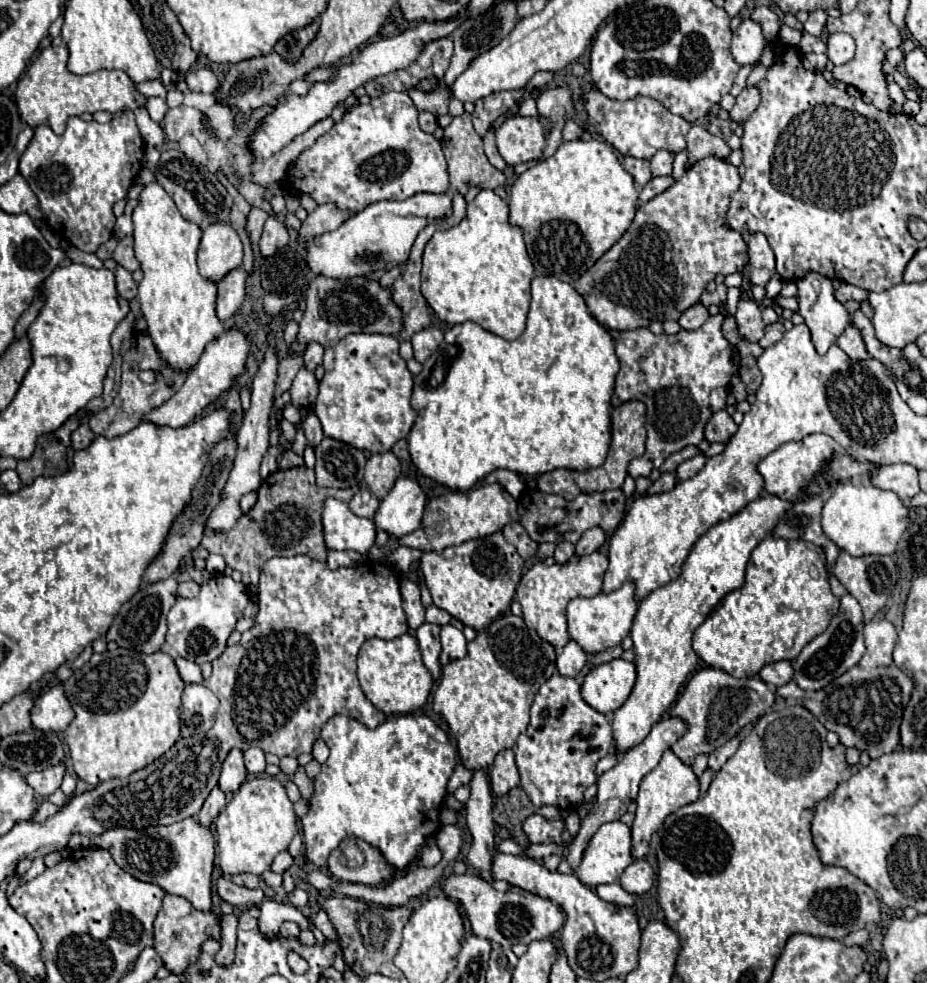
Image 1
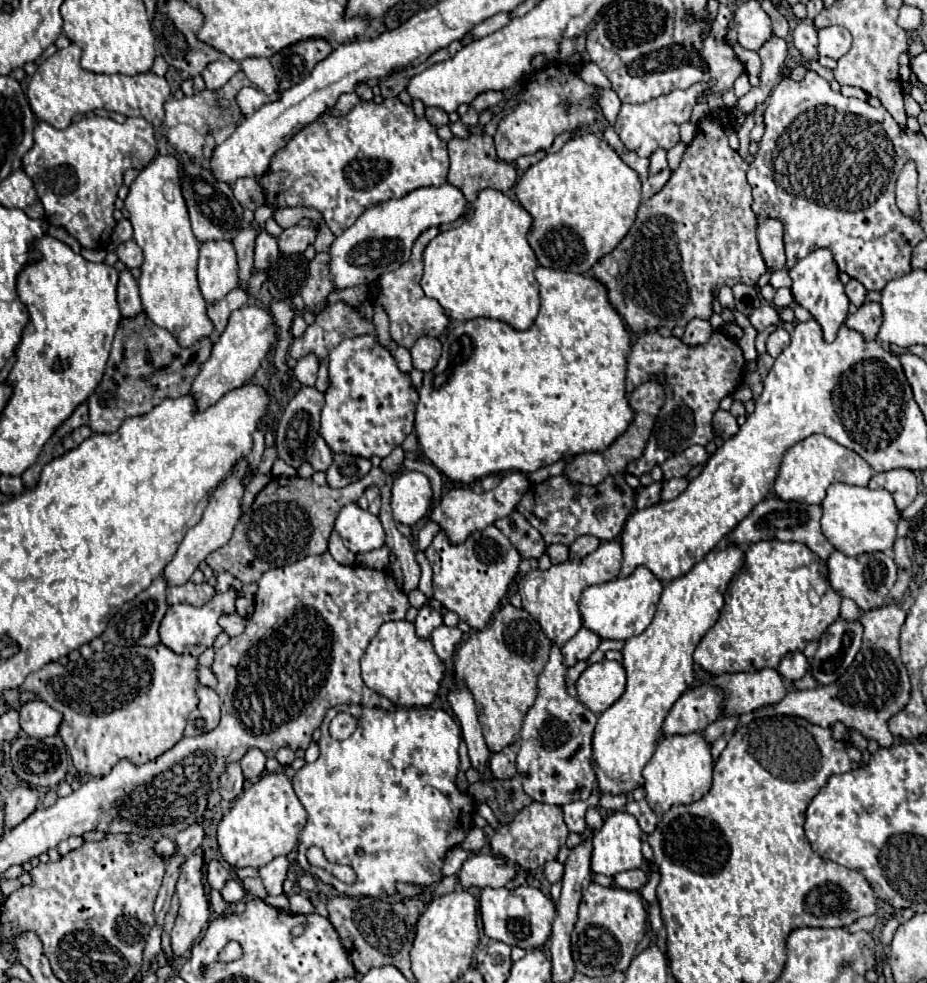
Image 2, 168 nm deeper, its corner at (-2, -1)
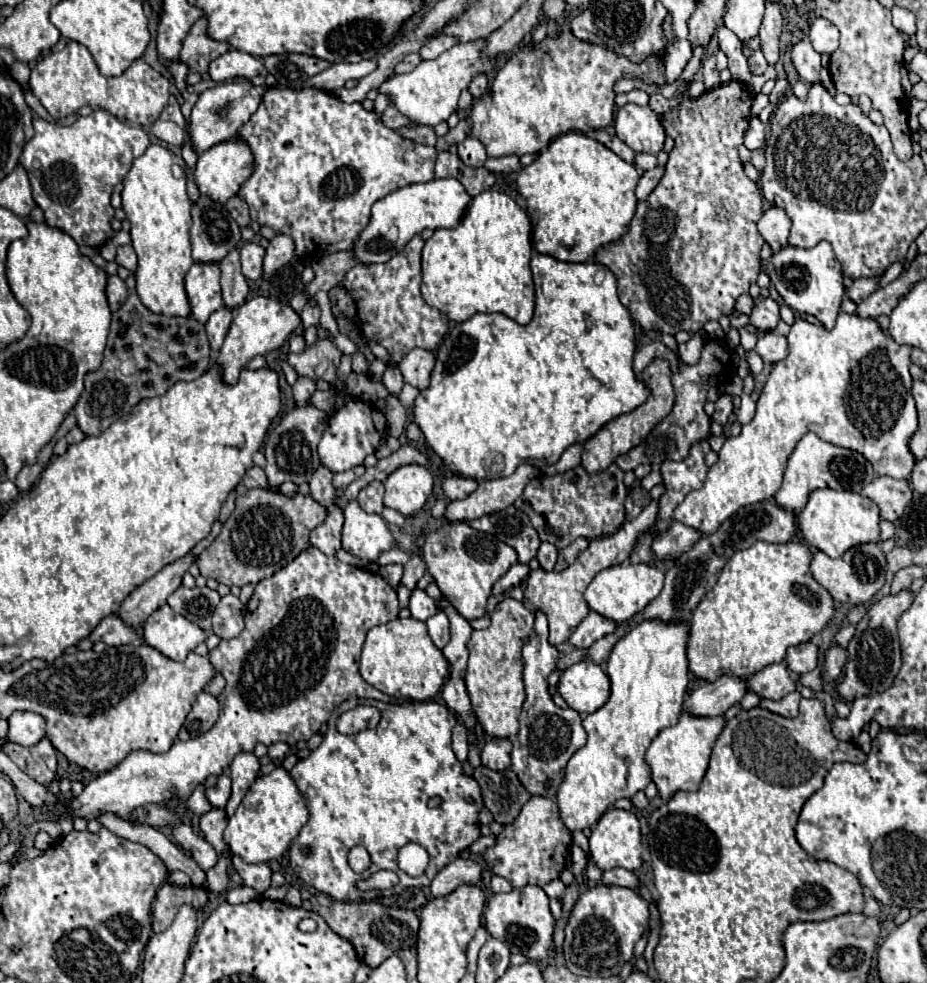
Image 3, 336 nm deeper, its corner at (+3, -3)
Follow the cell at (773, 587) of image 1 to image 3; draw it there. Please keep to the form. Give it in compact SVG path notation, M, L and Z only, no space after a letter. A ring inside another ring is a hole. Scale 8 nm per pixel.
M757 541L749 549L737 551L723 567L715 587L693 611L687 643L691 673L705 681L715 681L721 675L747 679L771 663L781 663L787 647L807 643L815 633L825 629L835 615L835 603L833 597L813 579L809 571L811 557L811 551L801 541L789 541L783 545Z

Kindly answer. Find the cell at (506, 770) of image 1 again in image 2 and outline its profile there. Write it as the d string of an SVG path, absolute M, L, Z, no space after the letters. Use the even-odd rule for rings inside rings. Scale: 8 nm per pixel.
M512 743L504 747L498 753L492 753L488 767L496 779L510 779L516 775L516 755L518 755L518 745Z

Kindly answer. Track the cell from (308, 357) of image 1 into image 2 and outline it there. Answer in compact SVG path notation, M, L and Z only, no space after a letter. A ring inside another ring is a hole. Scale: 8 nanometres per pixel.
M314 355L302 357L294 367L294 375L304 387L312 387L316 383L316 373L318 373L318 359L314 359Z

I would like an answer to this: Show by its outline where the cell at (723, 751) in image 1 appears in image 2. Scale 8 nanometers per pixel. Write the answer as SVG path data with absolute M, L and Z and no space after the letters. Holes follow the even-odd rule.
M882 605L866 611L860 617L860 623L864 627L862 647L854 663L836 683L818 685L816 689L810 690L790 690L786 699L782 699L780 703L766 705L752 713L741 715L737 728L748 725L764 715L778 713L778 715L802 717L820 727L830 727L834 725L834 721L842 721L846 727L858 729L866 739L876 739L882 747L890 747L892 733L888 729L888 719L890 715L898 713L910 699L908 671L900 659L900 647L898 647L898 637L904 619L906 613L900 605Z

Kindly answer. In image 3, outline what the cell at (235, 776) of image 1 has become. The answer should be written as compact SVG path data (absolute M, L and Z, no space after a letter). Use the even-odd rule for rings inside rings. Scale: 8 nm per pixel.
M223 773L223 775L219 775L217 785L207 791L207 799L211 801L213 807L223 809L227 805L229 797L231 797L231 777L227 773Z

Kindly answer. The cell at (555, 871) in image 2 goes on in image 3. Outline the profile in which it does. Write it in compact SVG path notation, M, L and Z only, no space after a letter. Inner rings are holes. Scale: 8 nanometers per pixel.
M553 879L553 881L549 881L547 885L543 885L543 891L545 891L549 897L555 897L555 899L561 899L563 889L565 889L565 885L563 885L561 879Z

